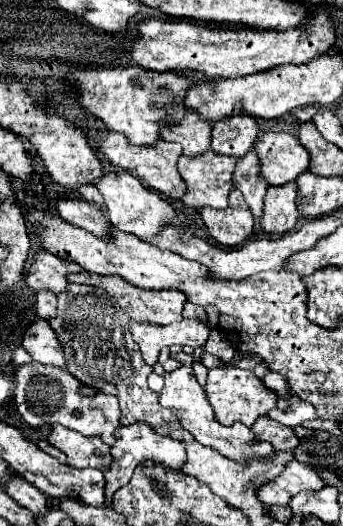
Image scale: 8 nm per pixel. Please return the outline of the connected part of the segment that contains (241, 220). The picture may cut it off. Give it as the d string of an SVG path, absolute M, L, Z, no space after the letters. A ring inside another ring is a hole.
M236 189L228 197L226 209L214 209L214 207L202 207L200 209L202 221L208 227L208 233L222 245L236 247L250 239L254 233L254 219L252 213Z

